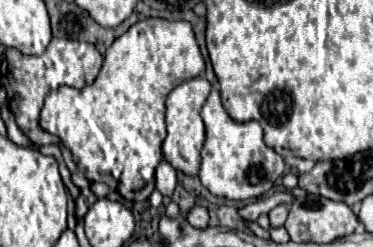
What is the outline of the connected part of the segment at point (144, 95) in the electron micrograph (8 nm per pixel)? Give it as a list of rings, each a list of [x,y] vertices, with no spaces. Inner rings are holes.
[[[144,19],[144,21],[138,21],[134,23],[124,35],[120,35],[104,53],[104,65],[96,77],[96,81],[84,89],[72,89],[72,87],[58,87],[56,91],[52,91],[46,101],[44,101],[44,107],[42,107],[42,115],[40,115],[40,125],[44,131],[52,133],[52,135],[58,135],[62,145],[68,147],[74,155],[74,161],[78,163],[78,169],[84,173],[84,177],[88,181],[102,181],[102,183],[108,183],[110,189],[116,189],[120,191],[122,189],[122,183],[124,183],[124,197],[134,197],[136,191],[140,191],[140,195],[144,193],[142,189],[154,181],[154,171],[156,171],[156,165],[160,163],[162,159],[162,151],[160,151],[160,145],[164,141],[164,135],[166,135],[166,125],[164,125],[164,103],[166,103],[166,97],[168,93],[180,83],[180,81],[186,81],[186,79],[194,79],[198,75],[202,75],[204,71],[204,57],[200,53],[200,47],[196,43],[196,37],[194,37],[194,31],[192,31],[192,25],[188,21],[166,21],[166,19]]]

